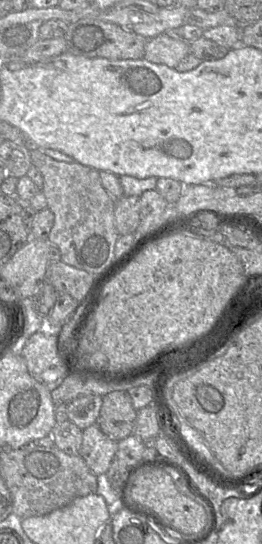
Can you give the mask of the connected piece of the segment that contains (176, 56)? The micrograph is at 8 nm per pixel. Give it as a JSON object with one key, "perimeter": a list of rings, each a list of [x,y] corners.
{"perimeter":[[[161,34],[147,41],[143,58],[156,64],[176,68],[180,61],[189,54],[191,53],[188,42]]]}

